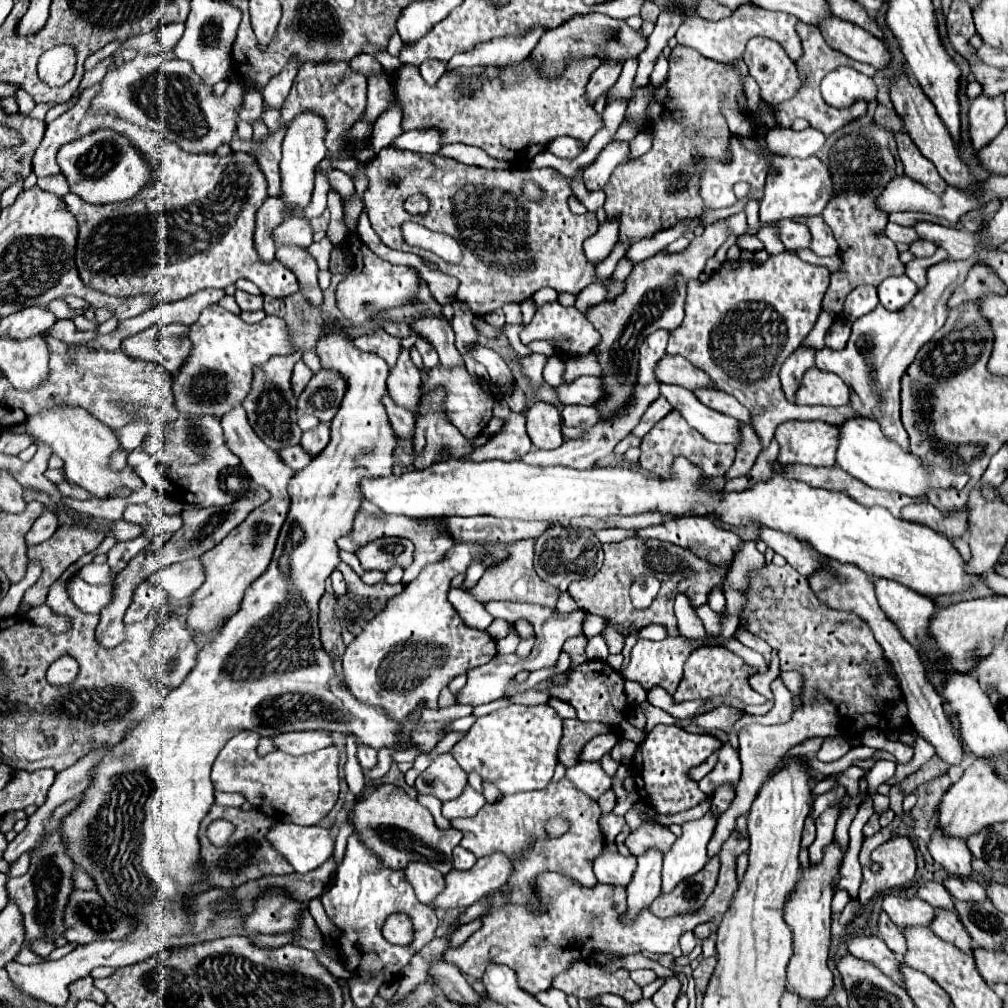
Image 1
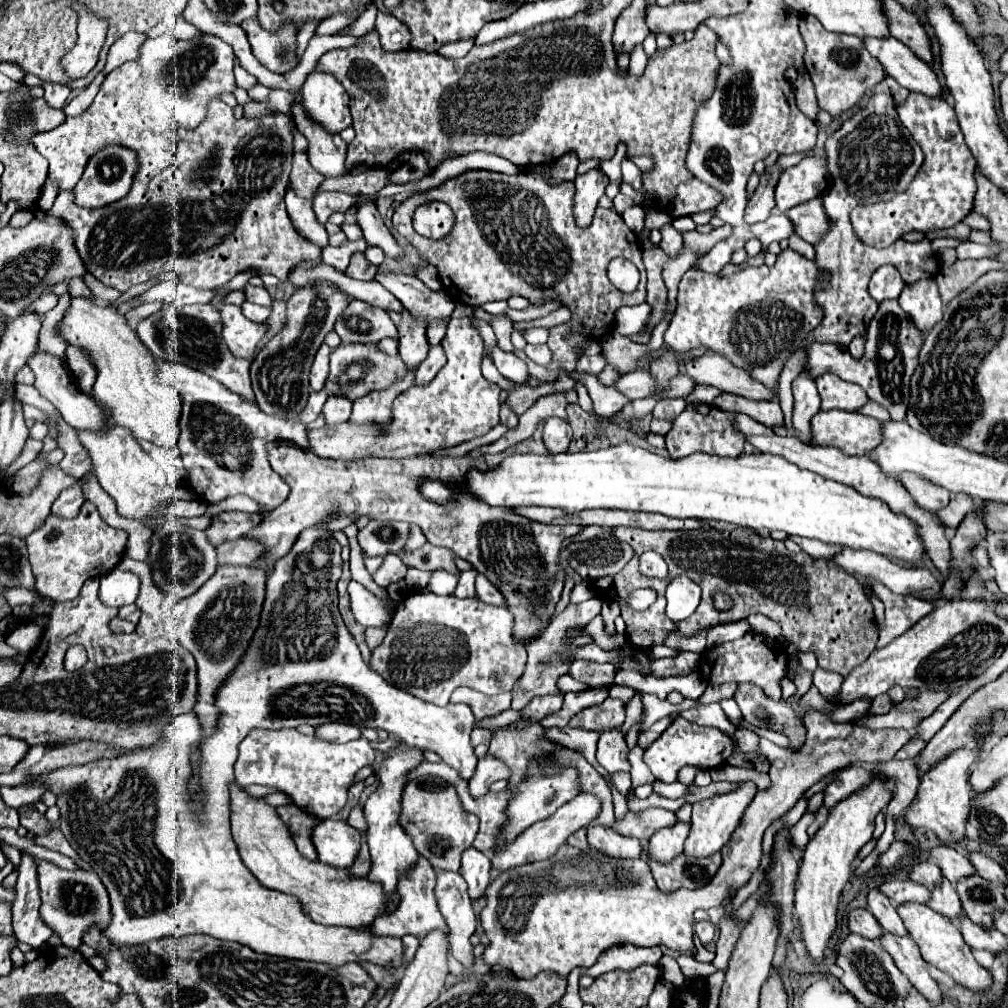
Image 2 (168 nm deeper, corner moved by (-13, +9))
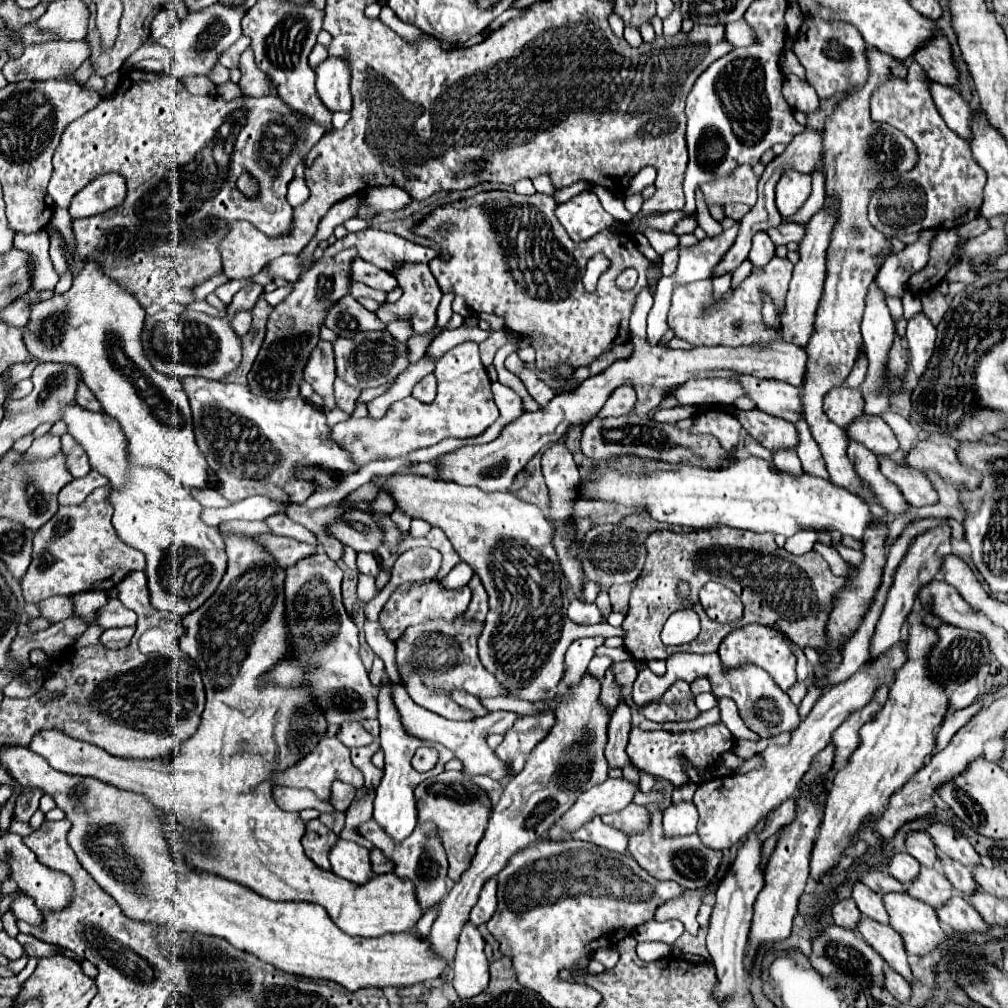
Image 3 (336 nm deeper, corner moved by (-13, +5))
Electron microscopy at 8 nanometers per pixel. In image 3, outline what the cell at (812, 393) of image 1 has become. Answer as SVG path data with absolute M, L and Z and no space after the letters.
M845 384L835 386L823 398L825 414L829 416L831 422L835 422L841 428L849 426L855 418L859 418L863 414L863 406L865 406L865 400L863 400L861 390L849 388Z

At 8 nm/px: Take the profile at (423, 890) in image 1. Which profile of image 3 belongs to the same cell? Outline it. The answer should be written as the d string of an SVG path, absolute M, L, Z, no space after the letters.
M467 922L459 936L457 956L455 956L455 968L453 968L453 986L459 994L459 998L471 998L479 992L483 992L489 984L489 966L487 956L483 952L483 936Z

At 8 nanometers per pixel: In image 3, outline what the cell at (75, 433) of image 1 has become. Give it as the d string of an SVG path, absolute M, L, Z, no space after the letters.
M131 466L127 482L113 488L107 500L115 510L113 526L119 538L141 550L147 558L145 574L151 604L157 610L169 610L181 618L197 610L215 592L227 568L221 534L199 518L203 506L187 488L175 486L167 472L145 466Z

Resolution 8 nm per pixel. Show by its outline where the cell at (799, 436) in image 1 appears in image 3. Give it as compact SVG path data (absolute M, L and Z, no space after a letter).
M863 414L845 428L845 434L849 440L863 442L863 446L867 446L867 450L877 456L891 456L899 448L893 430L883 422L881 416Z

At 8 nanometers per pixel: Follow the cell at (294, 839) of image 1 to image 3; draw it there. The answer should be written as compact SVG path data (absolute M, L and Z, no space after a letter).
M337 838L329 850L329 862L331 870L349 882L365 884L369 878L373 878L369 850L351 840Z

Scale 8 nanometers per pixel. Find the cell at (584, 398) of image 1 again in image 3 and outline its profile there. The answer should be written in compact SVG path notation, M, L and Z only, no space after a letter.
M699 378L685 382L683 386L677 386L675 392L667 394L665 400L675 400L679 406L685 404L731 404L737 396L743 396L745 392L741 386L733 380L725 378Z

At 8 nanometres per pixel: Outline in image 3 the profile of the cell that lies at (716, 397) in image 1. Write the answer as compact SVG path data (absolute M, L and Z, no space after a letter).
M733 410L735 418L743 424L743 428L765 448L795 448L797 430L791 422L783 418L769 416L761 410Z

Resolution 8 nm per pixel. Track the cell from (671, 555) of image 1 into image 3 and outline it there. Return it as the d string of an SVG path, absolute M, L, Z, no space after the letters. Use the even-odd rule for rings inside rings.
M729 526L679 534L659 530L647 534L643 538L643 546L647 548L647 562L635 580L629 612L621 626L625 632L623 644L635 660L665 660L675 652L717 652L719 642L733 630L733 626L711 622L699 604L699 590L705 586L705 582L713 580L731 588L745 606L745 614L739 624L735 624L735 628L753 622L777 628L785 632L799 648L813 648L819 654L829 656L825 664L827 670L835 670L841 664L841 646L829 640L827 622L835 596L839 596L847 580L835 576L819 554L807 552L803 556L793 556L785 548L779 548L771 534L755 534ZM679 580L687 580L691 584L691 596L687 600L679 598L675 592ZM693 604L701 618L701 634L689 644L665 646L659 638L663 624L675 610L689 608Z

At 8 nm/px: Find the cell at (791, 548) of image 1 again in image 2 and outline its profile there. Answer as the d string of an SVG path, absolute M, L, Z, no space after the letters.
M845 548L835 558L829 558L829 562L841 566L849 574L859 574L863 578L881 580L895 594L911 594L911 596L921 598L921 600L927 600L927 602L941 600L941 588L943 588L943 584L927 568L903 568L899 564L889 562L881 554L871 554L871 550L851 550L851 548Z

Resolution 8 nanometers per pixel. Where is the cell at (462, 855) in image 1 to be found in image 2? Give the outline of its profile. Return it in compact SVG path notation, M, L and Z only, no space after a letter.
M469 848L463 852L463 864L461 864L461 876L469 884L469 896L471 900L485 898L485 890L491 884L491 860L481 854L475 848Z

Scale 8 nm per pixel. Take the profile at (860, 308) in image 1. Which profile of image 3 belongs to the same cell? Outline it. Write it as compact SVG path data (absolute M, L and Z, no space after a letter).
M935 230L923 232L915 244L909 244L905 250L885 260L885 264L875 276L875 284L885 296L895 296L895 298L905 296L909 276L927 264L929 244L935 238L935 234L937 234Z

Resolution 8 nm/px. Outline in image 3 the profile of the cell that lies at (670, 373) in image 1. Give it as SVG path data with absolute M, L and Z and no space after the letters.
M739 374L735 382L741 382L745 394L755 402L755 406L771 416L785 418L789 422L797 422L801 416L801 394L799 388L779 382L779 380L765 380L755 378L749 374Z

